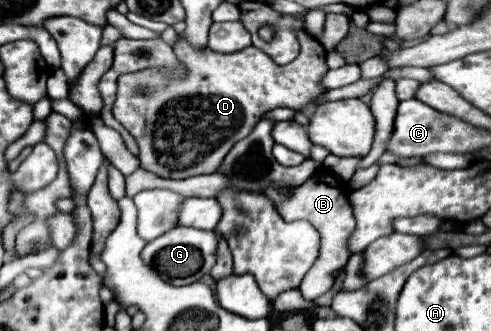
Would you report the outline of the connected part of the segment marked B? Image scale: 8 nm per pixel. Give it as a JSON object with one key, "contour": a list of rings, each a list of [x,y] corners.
{"contour":[[[322,166],[320,170],[316,170],[316,174],[312,174],[312,178],[308,182],[296,186],[296,190],[290,190],[288,196],[278,186],[272,186],[272,190],[260,190],[260,192],[272,200],[272,204],[276,206],[276,210],[280,212],[280,216],[284,220],[288,220],[288,222],[308,220],[322,236],[320,256],[300,284],[302,296],[308,301],[314,301],[318,296],[322,296],[324,292],[328,292],[332,288],[334,272],[342,270],[344,264],[350,258],[350,254],[348,254],[348,234],[352,234],[352,230],[356,228],[356,220],[354,220],[354,214],[352,214],[352,206],[346,198],[346,194],[348,194],[346,186],[340,178],[336,180],[336,174],[332,174],[332,170]]]}

